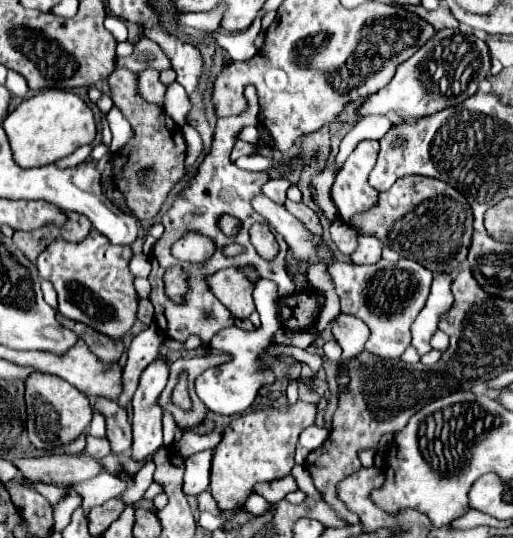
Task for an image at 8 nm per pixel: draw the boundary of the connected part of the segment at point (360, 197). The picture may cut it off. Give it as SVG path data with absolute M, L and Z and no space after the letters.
M362 141L348 155L342 171L332 185L332 199L340 211L340 219L348 221L352 215L370 209L378 193L368 185L368 175L376 165L378 141Z

